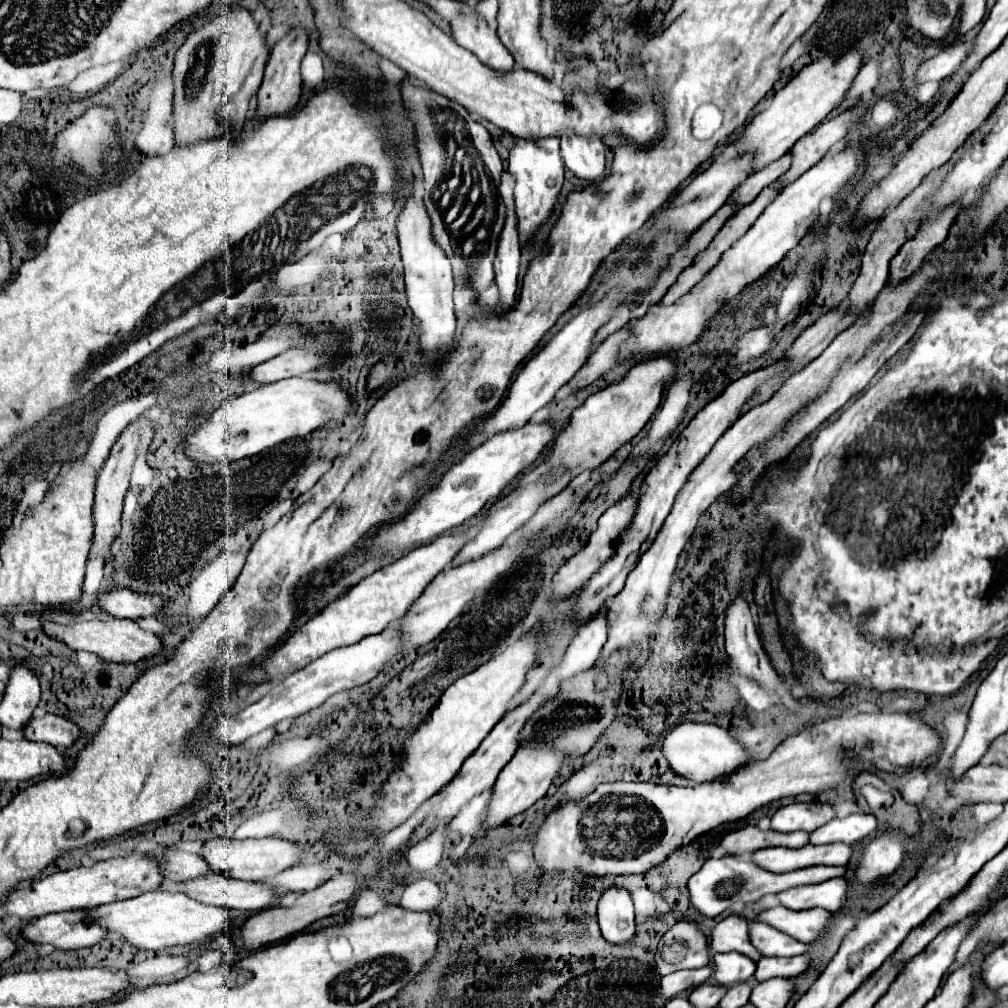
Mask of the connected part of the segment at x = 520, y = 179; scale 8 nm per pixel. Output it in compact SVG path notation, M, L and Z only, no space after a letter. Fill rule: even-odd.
M559 137L551 139L517 139L515 147L509 151L509 173L515 177L515 211L519 231L535 231L553 211L557 195L563 185L563 159L559 153Z

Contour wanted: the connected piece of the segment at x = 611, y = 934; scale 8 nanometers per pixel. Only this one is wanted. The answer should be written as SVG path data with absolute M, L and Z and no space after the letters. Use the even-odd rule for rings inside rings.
M611 887L597 905L601 933L609 943L627 943L635 935L635 913L629 891Z

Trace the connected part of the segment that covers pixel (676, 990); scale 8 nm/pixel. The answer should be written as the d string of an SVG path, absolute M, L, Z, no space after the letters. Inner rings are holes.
M705 965L701 969L675 971L661 979L661 995L671 999L671 997L687 991L689 987L697 987L697 985L705 983L711 977L711 973L713 973L713 965Z

